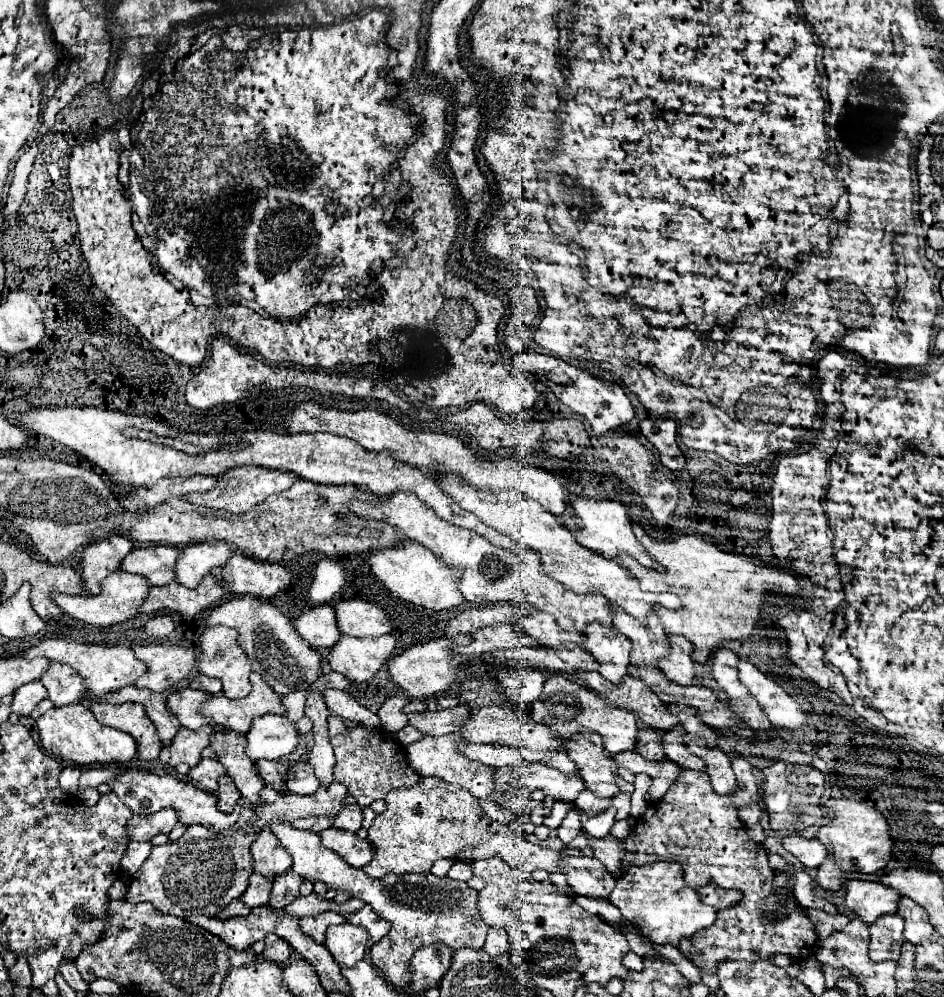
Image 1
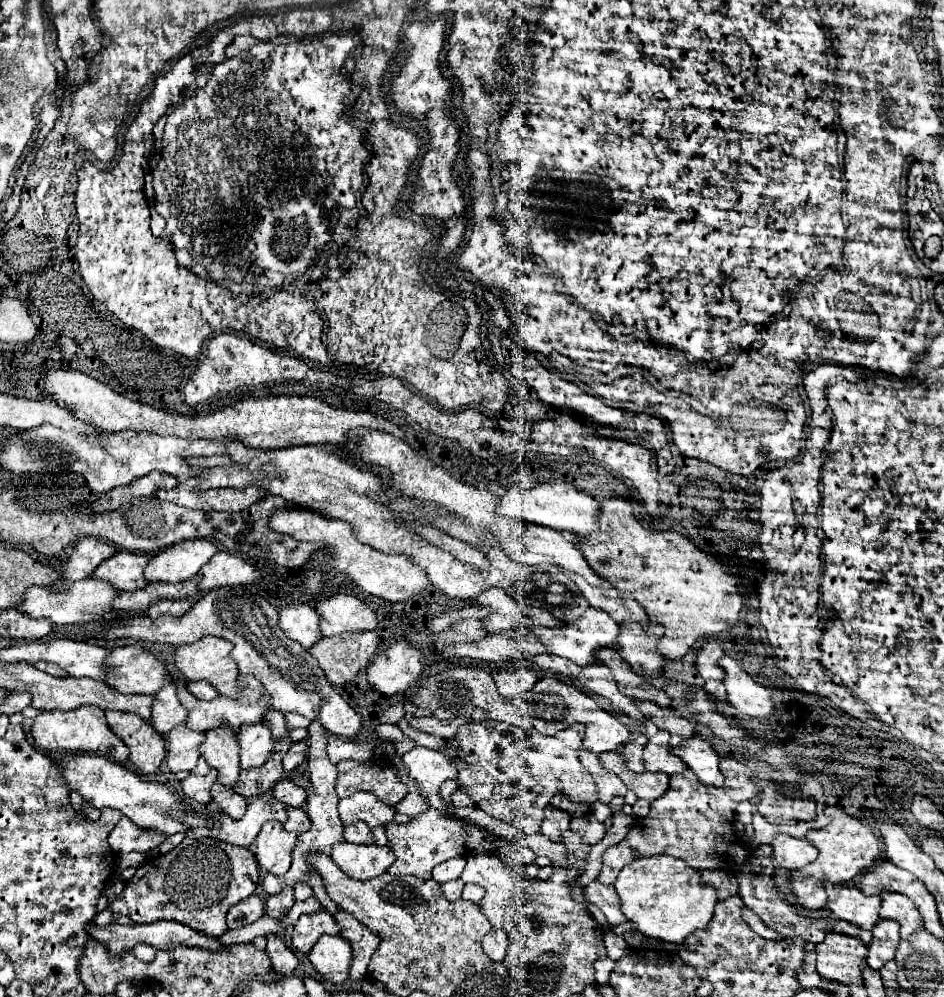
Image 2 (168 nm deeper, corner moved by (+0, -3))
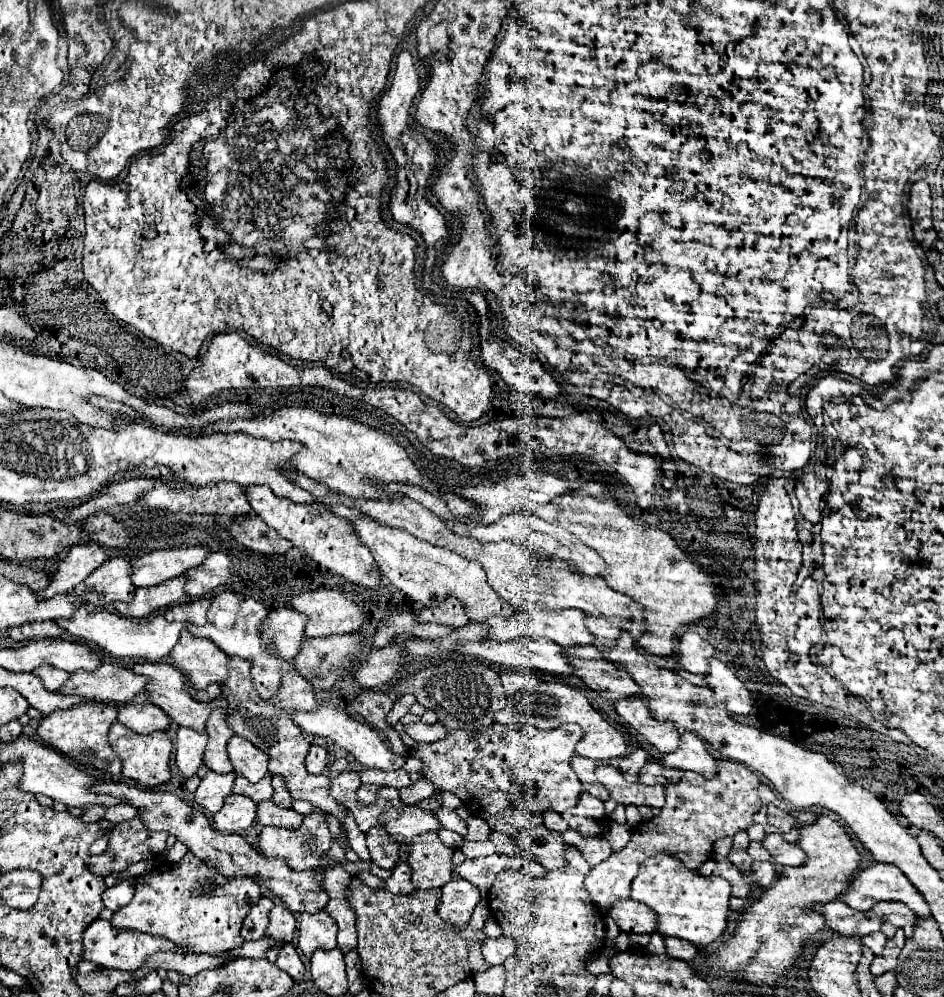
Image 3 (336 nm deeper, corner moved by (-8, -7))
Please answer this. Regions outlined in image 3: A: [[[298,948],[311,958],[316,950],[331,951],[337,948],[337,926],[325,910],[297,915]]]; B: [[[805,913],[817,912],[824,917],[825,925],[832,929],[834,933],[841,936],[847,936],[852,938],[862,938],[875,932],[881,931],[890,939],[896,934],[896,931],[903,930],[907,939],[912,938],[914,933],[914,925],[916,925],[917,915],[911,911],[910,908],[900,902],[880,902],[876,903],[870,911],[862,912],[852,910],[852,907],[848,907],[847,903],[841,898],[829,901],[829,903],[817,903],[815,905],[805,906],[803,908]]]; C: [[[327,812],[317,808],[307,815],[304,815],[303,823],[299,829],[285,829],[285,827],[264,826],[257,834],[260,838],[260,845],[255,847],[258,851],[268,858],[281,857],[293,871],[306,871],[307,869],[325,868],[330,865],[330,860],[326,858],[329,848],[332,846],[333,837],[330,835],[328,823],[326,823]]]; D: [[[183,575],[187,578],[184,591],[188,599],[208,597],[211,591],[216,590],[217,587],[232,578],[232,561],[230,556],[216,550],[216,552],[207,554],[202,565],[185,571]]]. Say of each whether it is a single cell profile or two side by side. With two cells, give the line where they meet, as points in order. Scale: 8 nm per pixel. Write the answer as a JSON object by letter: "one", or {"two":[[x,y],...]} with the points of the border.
{"A":"one","B":{"two":[[866,913],[878,915],[882,919],[880,930]]},"C":"one","D":"one"}

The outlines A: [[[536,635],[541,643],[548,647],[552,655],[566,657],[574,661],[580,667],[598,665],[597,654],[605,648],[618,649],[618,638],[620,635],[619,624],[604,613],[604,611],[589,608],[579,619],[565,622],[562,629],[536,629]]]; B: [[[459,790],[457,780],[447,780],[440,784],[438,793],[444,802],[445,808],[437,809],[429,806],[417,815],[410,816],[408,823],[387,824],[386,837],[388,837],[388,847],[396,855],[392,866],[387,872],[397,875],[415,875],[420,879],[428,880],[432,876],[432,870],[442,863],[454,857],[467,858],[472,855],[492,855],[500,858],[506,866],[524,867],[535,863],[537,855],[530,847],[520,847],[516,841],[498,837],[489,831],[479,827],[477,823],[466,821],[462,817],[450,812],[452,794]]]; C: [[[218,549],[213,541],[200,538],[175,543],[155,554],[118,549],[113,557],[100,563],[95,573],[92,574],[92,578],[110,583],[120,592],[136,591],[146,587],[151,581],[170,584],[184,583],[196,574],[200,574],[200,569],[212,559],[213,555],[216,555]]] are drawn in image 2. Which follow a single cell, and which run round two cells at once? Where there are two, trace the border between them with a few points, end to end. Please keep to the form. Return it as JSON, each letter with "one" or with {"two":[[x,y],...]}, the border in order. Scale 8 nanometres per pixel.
{"A":"one","B":"one","C":{"two":[[151,554],[143,571],[143,575],[148,582]]}}

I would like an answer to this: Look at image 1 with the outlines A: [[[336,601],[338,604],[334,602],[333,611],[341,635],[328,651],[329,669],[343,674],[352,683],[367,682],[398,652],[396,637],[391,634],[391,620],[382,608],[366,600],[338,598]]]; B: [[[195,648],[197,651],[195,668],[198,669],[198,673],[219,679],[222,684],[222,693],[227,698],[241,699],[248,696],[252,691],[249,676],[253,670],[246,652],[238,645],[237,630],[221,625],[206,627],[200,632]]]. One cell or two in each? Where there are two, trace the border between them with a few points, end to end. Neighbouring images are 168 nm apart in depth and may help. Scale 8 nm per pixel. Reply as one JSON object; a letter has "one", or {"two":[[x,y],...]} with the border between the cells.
{"A":{"two":[[390,633],[383,633],[375,637],[341,634]]},"B":"one"}

